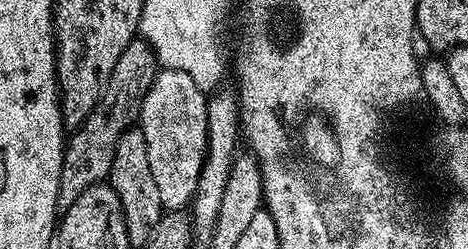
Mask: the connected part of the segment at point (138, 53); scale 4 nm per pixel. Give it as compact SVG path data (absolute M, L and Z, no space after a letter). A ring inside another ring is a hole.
M134 37L123 49L115 69L109 74L109 80L101 91L101 100L91 109L87 121L83 121L68 136L63 157L63 169L59 173L59 197L57 210L64 213L68 207L75 205L83 189L108 180L111 161L115 157L115 145L119 137L134 126L139 119L139 108L147 89L155 81L159 64L149 44L140 37Z

